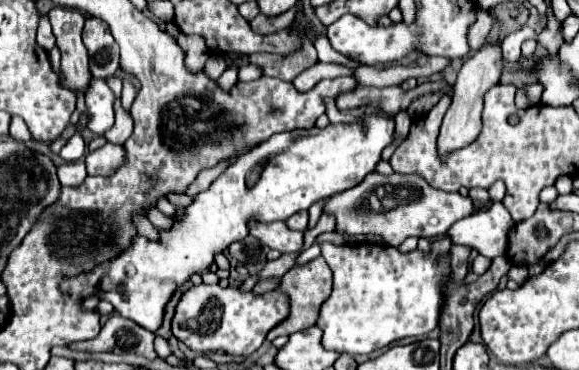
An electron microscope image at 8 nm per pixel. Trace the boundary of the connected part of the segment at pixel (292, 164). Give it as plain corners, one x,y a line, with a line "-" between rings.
367,115
357,119
353,125
329,125
325,129
295,129
285,133
275,133
267,141
259,143
245,155
241,155
235,163
231,163
209,189
197,193
191,205
183,207
183,213
175,213
171,217
171,229
159,229
159,241
149,241
147,237
135,235
131,239
131,247
121,251
111,263
99,263
91,271
83,275
65,275
59,277
59,289
77,299
89,299
97,295
101,301
109,301
115,311
147,331
157,331
163,323
165,307
171,301
173,293
191,279
193,273
203,273
215,261
217,253
223,253
231,243
245,239
249,235
251,221
285,221
295,211
309,209
315,201
341,193
345,189
355,187
363,181
367,173
371,173
381,159
381,151
393,141
393,117
387,115

